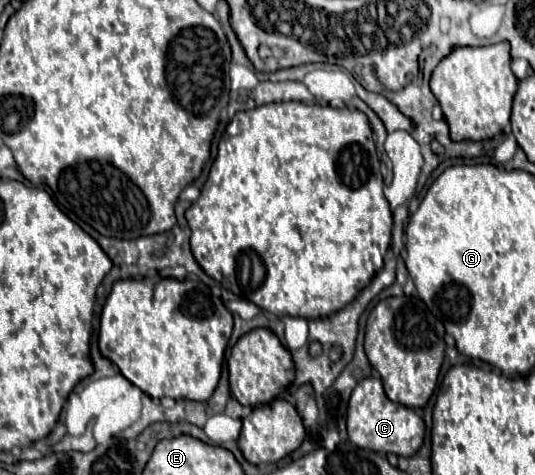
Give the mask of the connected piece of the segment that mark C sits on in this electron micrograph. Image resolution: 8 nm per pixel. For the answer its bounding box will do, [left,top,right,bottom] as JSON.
[347,376,425,456]

